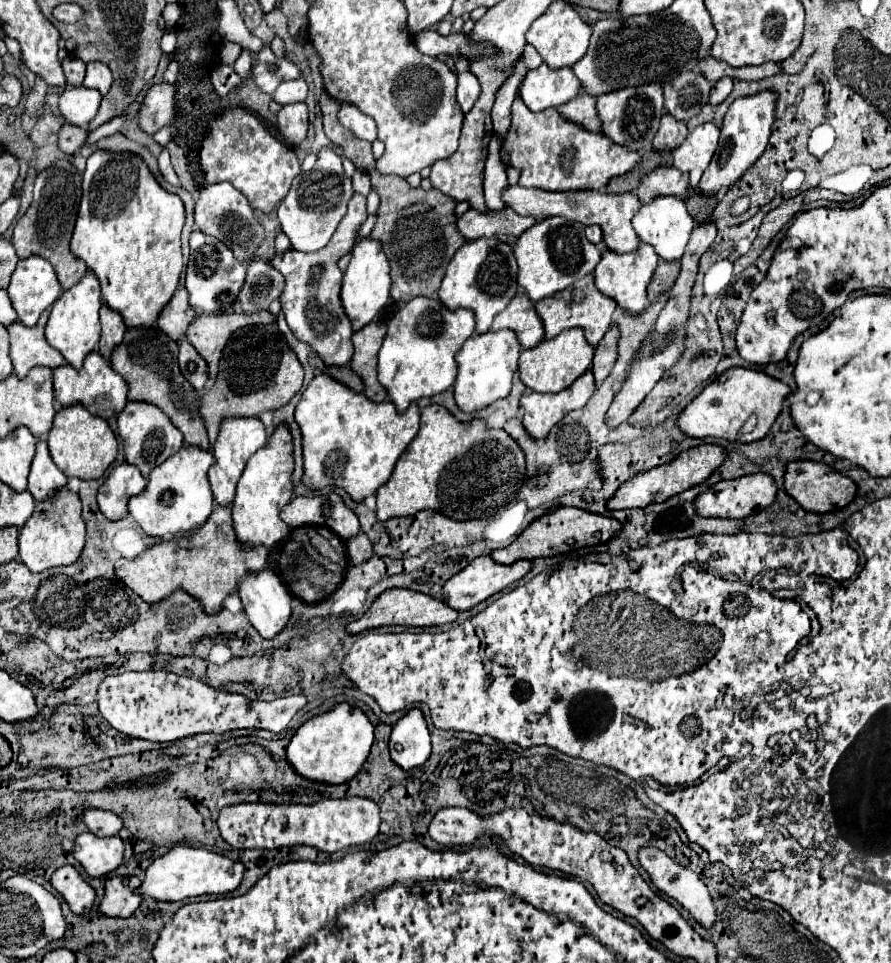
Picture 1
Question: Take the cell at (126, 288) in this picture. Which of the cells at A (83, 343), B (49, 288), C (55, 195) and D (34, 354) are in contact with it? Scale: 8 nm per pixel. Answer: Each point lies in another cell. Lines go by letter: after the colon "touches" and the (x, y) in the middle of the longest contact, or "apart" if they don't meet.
A: touches (98, 281)
B: apart
C: touches (74, 226)
D: apart

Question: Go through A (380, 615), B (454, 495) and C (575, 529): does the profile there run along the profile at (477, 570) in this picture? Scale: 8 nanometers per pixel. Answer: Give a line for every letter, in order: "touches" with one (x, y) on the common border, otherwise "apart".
A: touches (448, 605)
B: apart
C: touches (509, 563)

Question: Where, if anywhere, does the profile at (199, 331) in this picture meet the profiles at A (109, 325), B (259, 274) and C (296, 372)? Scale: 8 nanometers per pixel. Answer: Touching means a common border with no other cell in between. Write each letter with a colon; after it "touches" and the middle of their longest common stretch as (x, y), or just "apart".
A: apart
B: touches (253, 311)
C: touches (228, 340)

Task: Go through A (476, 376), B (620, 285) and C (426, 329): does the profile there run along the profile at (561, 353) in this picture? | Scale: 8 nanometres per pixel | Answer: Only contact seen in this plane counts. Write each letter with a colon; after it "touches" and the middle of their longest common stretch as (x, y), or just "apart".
A: touches (518, 359)
B: apart
C: apart

